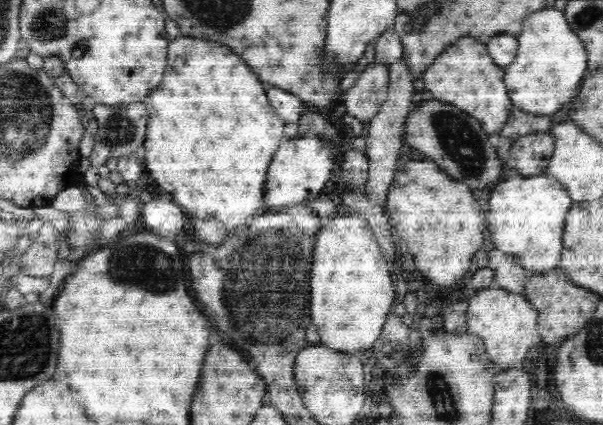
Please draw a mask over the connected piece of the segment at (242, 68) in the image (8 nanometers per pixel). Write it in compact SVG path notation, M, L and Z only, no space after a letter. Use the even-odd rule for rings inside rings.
M182 36L169 45L162 82L142 101L148 115L142 145L146 170L157 181L157 186L173 195L173 201L177 201L191 217L215 217L227 227L227 231L245 227L253 215L267 209L263 205L263 181L267 181L265 175L269 163L284 137L286 123L273 111L274 107L265 97L267 86L257 77L227 46Z

